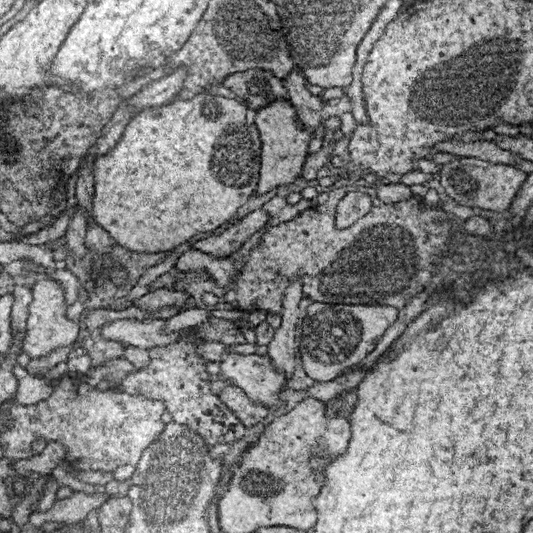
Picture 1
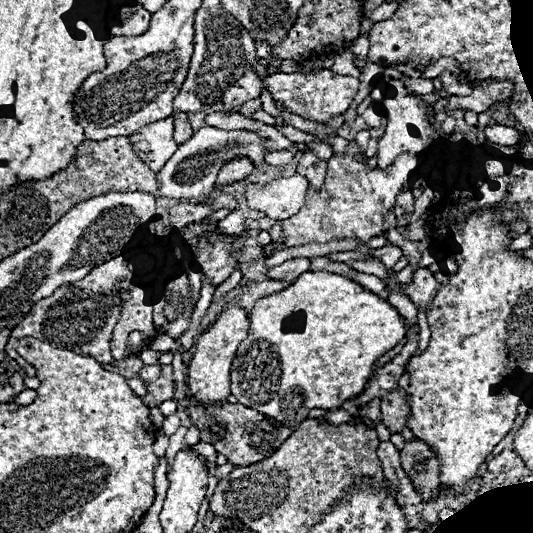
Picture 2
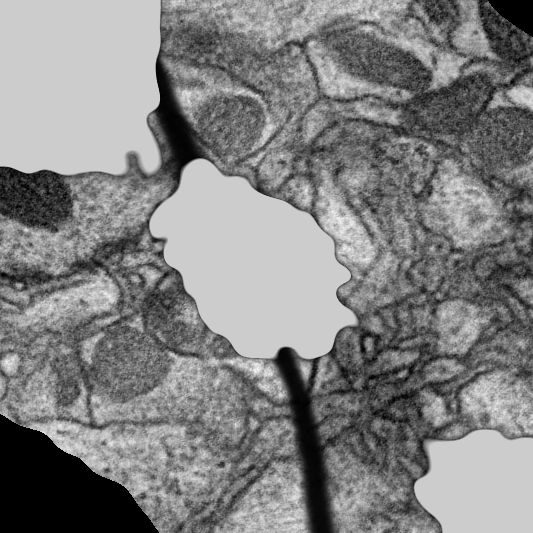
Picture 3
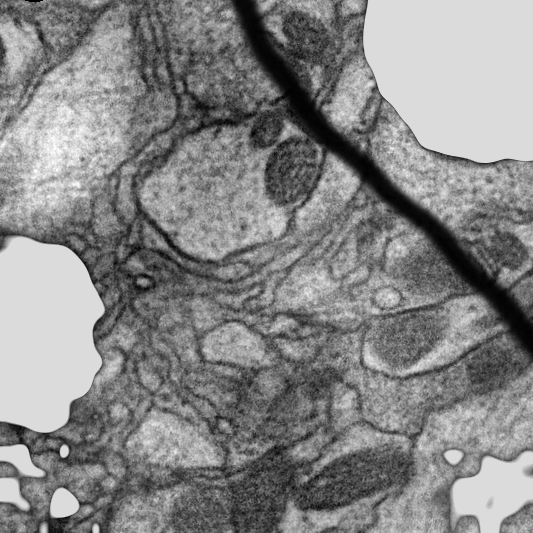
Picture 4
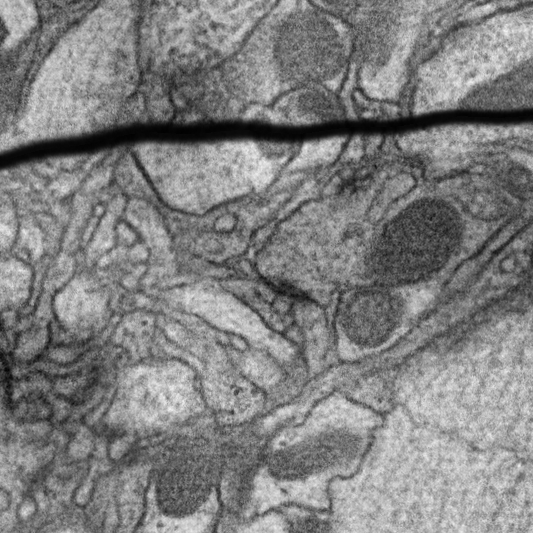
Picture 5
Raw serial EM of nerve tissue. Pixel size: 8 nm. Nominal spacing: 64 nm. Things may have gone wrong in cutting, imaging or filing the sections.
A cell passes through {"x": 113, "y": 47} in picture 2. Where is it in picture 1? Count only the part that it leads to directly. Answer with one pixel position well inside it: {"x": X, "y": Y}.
{"x": 275, "y": 486}

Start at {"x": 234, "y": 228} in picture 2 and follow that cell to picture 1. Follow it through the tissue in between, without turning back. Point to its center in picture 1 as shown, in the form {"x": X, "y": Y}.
{"x": 194, "y": 317}

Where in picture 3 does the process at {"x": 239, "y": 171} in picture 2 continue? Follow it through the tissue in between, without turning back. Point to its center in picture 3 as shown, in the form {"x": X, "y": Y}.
{"x": 363, "y": 173}

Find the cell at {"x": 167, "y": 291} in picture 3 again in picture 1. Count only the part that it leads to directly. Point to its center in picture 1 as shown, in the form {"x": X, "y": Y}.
{"x": 259, "y": 87}

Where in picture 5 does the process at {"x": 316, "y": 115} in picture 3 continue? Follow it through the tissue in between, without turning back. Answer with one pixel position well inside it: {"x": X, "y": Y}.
{"x": 316, "y": 337}

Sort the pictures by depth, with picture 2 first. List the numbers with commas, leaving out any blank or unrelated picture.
2, 4, 3, 5, 1

